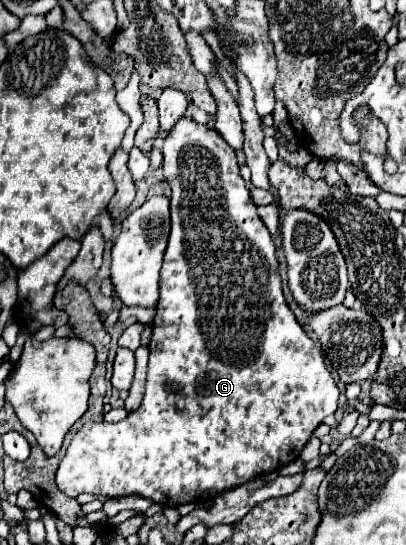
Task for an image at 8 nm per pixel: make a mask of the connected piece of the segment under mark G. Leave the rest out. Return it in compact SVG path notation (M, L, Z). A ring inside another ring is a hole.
M184 117L180 119L180 123L176 123L168 139L164 139L162 153L164 153L164 179L172 187L172 197L170 197L172 231L164 255L164 265L160 271L160 299L156 305L156 317L152 321L152 341L148 345L150 365L148 365L146 395L142 407L130 413L124 421L86 423L74 435L72 443L66 449L64 459L60 461L60 469L56 471L56 487L68 497L78 497L80 493L104 495L112 499L126 495L140 495L164 507L178 507L182 503L200 503L206 499L214 499L216 495L220 495L220 491L238 487L254 477L262 477L264 473L278 471L280 467L294 461L300 455L302 447L308 443L308 439L312 437L314 429L322 423L322 419L338 409L340 391L334 383L334 377L326 369L322 351L312 343L312 339L306 335L306 331L300 327L294 313L286 305L278 273L276 245L256 213L256 205L250 199L244 179L238 175L238 161L232 147L228 147L228 143L220 139L218 131L212 131L204 125L196 125L190 117ZM168 383L178 383L182 389L178 393L172 393Z

